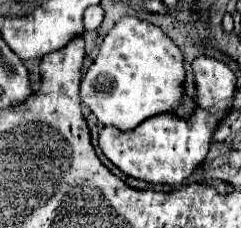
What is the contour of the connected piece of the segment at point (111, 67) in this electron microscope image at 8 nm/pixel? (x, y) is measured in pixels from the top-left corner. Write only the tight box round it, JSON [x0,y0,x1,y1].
[81,16,185,130]

